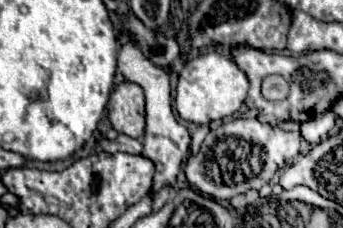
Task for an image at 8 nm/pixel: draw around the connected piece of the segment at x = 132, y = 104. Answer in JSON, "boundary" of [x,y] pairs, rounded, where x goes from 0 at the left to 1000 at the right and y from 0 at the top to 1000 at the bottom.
{"boundary":[[[356,360],[327,395],[315,447],[315,509],[327,561],[379,605],[414,605],[426,561],[420,412],[402,368]]]}

